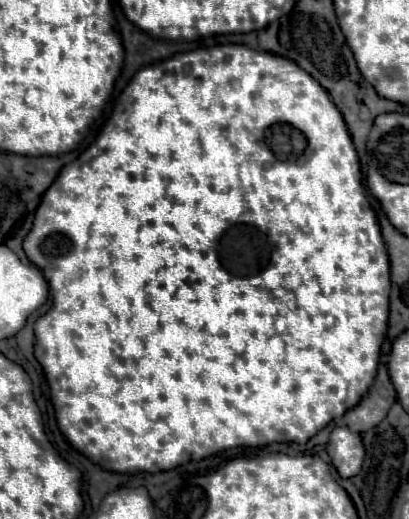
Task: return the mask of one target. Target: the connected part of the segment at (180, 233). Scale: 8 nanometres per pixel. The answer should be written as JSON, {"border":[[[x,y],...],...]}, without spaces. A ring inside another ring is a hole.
{"border":[[[220,44],[220,45],[215,45],[215,46],[212,46],[212,47],[206,47],[206,48],[199,48],[199,50],[193,50],[193,52],[187,52],[187,54],[177,54],[177,56],[173,56],[173,58],[169,58],[169,60],[165,60],[165,62],[159,62],[159,64],[153,64],[153,65],[151,65],[151,66],[144,66],[144,67],[143,67],[143,68],[141,68],[141,69],[140,69],[140,70],[139,70],[139,72],[137,72],[137,73],[136,73],[136,74],[135,74],[135,77],[134,77],[134,78],[133,78],[133,79],[132,79],[132,80],[131,80],[131,82],[130,82],[130,83],[129,83],[129,85],[128,85],[128,86],[127,86],[127,87],[126,87],[126,89],[125,89],[125,90],[124,90],[124,91],[123,91],[123,92],[122,92],[122,93],[121,93],[121,96],[119,96],[119,100],[117,100],[117,104],[115,104],[115,110],[113,110],[113,114],[111,114],[111,116],[110,116],[110,118],[109,118],[109,119],[108,119],[108,120],[107,120],[107,122],[106,122],[106,124],[105,124],[105,126],[104,126],[104,127],[103,127],[103,128],[102,128],[102,130],[101,130],[101,132],[100,132],[100,133],[99,133],[99,135],[98,135],[98,137],[97,137],[97,139],[96,139],[96,140],[95,140],[95,141],[94,141],[94,143],[93,143],[93,144],[91,144],[91,145],[90,145],[90,146],[89,146],[89,148],[87,148],[87,150],[85,150],[85,152],[83,152],[83,154],[81,154],[81,155],[80,155],[80,156],[79,156],[79,158],[77,158],[77,160],[75,160],[75,162],[71,162],[71,164],[67,164],[67,166],[65,166],[65,168],[63,168],[63,170],[61,170],[61,174],[59,174],[59,176],[57,176],[57,180],[55,180],[55,182],[53,182],[53,184],[51,184],[51,188],[49,188],[49,190],[47,190],[47,192],[45,192],[45,194],[43,194],[43,198],[41,198],[41,204],[39,204],[39,208],[37,208],[37,212],[35,212],[35,213],[34,213],[34,221],[33,221],[33,228],[31,228],[31,232],[29,232],[29,234],[27,234],[27,238],[25,238],[25,240],[23,240],[23,250],[25,250],[25,254],[27,254],[27,258],[29,258],[29,260],[31,260],[31,262],[33,262],[33,264],[35,264],[35,266],[37,266],[37,268],[39,268],[39,270],[41,270],[41,272],[43,272],[43,274],[45,274],[45,278],[46,278],[46,280],[47,280],[47,282],[48,282],[48,285],[49,285],[49,290],[50,290],[50,292],[51,292],[51,293],[52,293],[52,296],[53,296],[53,307],[51,307],[51,309],[50,309],[50,310],[49,310],[49,312],[47,312],[47,314],[45,314],[45,316],[41,316],[41,318],[39,318],[39,320],[37,320],[37,322],[35,322],[35,336],[37,336],[37,342],[35,342],[35,358],[37,358],[37,360],[39,360],[39,364],[41,364],[41,366],[43,366],[43,370],[45,370],[45,378],[47,378],[47,382],[49,382],[49,388],[51,388],[51,400],[53,400],[53,406],[55,406],[55,416],[57,416],[57,424],[59,424],[59,430],[61,430],[61,434],[63,434],[63,436],[65,436],[65,438],[67,438],[67,440],[69,440],[69,442],[71,442],[71,444],[73,444],[73,448],[75,448],[75,450],[79,450],[79,452],[81,452],[81,454],[85,454],[85,456],[87,456],[87,458],[91,458],[91,460],[93,460],[93,462],[95,462],[95,464],[99,464],[99,466],[101,466],[101,468],[105,468],[105,470],[111,470],[111,472],[129,472],[129,474],[135,474],[135,472],[151,472],[151,474],[155,474],[155,472],[163,472],[163,470],[173,470],[173,468],[177,468],[177,466],[181,466],[181,465],[182,465],[182,464],[185,464],[185,463],[187,463],[187,462],[190,462],[190,461],[198,461],[198,460],[202,460],[202,459],[204,459],[204,458],[206,458],[206,457],[209,457],[209,456],[211,456],[211,454],[217,454],[217,452],[223,452],[223,450],[227,450],[227,448],[235,448],[235,446],[265,446],[265,445],[269,445],[269,444],[273,444],[273,443],[275,443],[275,442],[276,442],[276,443],[283,443],[283,442],[284,442],[284,443],[286,443],[286,442],[307,442],[307,440],[309,440],[309,438],[311,438],[311,436],[313,436],[313,434],[317,434],[317,432],[319,432],[319,430],[323,430],[323,428],[325,428],[325,426],[327,426],[327,424],[329,424],[329,422],[331,422],[331,420],[335,420],[335,418],[339,418],[339,416],[343,416],[343,414],[345,414],[345,412],[347,412],[347,410],[351,410],[351,408],[353,408],[353,406],[355,406],[355,404],[357,404],[357,402],[359,402],[359,400],[361,400],[361,398],[363,398],[363,394],[365,394],[365,392],[367,392],[367,390],[369,390],[369,386],[371,386],[371,384],[373,384],[373,380],[375,380],[375,374],[377,374],[377,368],[378,368],[378,364],[379,364],[379,359],[380,359],[380,352],[381,352],[381,344],[383,344],[383,340],[384,340],[384,338],[385,338],[385,336],[386,336],[386,332],[387,332],[387,331],[385,331],[385,330],[387,330],[387,318],[389,318],[389,292],[391,292],[391,278],[389,278],[389,258],[387,258],[387,250],[385,250],[385,243],[384,243],[384,241],[383,241],[383,239],[382,239],[382,235],[381,235],[381,230],[379,230],[379,226],[377,226],[377,220],[375,220],[375,216],[373,216],[373,212],[371,212],[371,208],[369,208],[369,204],[367,204],[367,197],[366,197],[366,189],[365,189],[365,187],[364,187],[364,185],[363,185],[363,184],[362,184],[362,173],[361,173],[361,168],[360,168],[360,164],[359,164],[359,160],[358,160],[358,156],[357,156],[357,152],[355,152],[355,146],[353,146],[353,142],[351,142],[351,136],[349,136],[349,132],[347,132],[347,126],[345,126],[345,120],[343,120],[343,116],[341,116],[341,112],[339,112],[339,110],[337,110],[337,106],[335,106],[335,104],[333,104],[333,102],[331,102],[331,100],[329,100],[329,94],[327,94],[327,92],[325,92],[325,90],[323,90],[323,88],[321,88],[321,84],[319,84],[319,82],[315,82],[315,78],[311,78],[311,74],[307,74],[307,72],[305,72],[305,70],[301,70],[301,68],[299,68],[299,66],[297,66],[297,64],[295,64],[295,62],[291,62],[291,60],[287,60],[287,58],[279,58],[279,56],[275,56],[275,54],[269,54],[269,52],[259,52],[259,50],[253,50],[253,48],[249,48],[249,46],[245,46],[245,45],[243,45],[243,44],[225,44],[225,45],[222,45],[222,44]],[[123,290],[129,290],[129,298],[123,298]],[[193,354],[195,354],[195,356],[199,356],[199,354],[203,354],[203,356],[201,356],[201,362],[203,362],[203,364],[205,364],[205,366],[201,366],[201,362],[191,362],[191,360],[193,360],[193,358],[191,358],[191,356],[193,356]]]}

